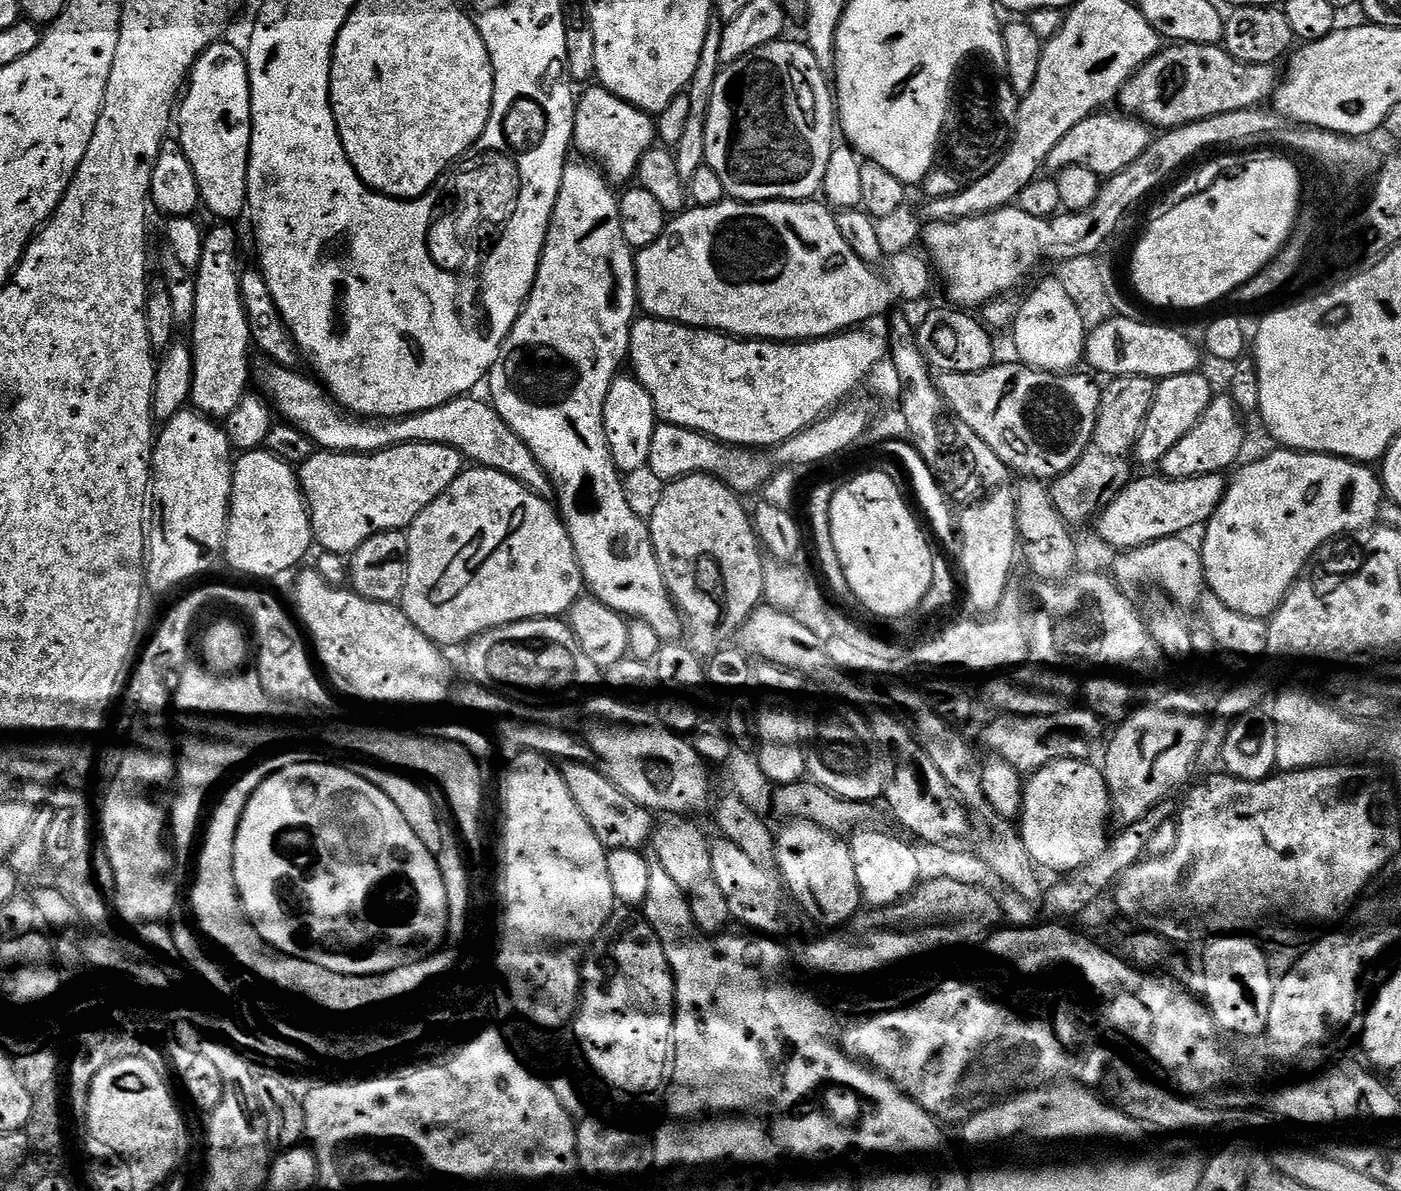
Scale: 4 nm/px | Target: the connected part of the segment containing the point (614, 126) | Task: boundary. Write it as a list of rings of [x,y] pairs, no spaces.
[[[593,86],[584,93],[579,93],[572,143],[585,152],[583,155],[589,161],[599,165],[613,185],[627,185],[627,180],[632,180],[637,175],[644,153],[657,143],[656,124],[652,120],[655,119],[643,109],[635,108],[633,104],[607,92],[605,88]]]

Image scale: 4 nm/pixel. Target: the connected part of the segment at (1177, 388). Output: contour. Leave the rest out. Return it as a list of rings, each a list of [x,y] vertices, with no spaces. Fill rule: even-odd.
[[[1203,371],[1180,373],[1177,376],[1161,379],[1156,385],[1156,394],[1149,408],[1144,425],[1141,426],[1140,436],[1134,449],[1135,459],[1144,464],[1159,465],[1164,455],[1174,448],[1182,437],[1202,418],[1203,412],[1210,406],[1214,390],[1212,384],[1203,376]]]

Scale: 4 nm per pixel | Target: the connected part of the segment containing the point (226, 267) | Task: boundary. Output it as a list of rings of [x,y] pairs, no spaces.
[[[216,226],[204,236],[201,262],[195,269],[196,302],[192,315],[192,395],[191,403],[212,418],[227,418],[236,404],[246,395],[248,384],[248,350],[252,346],[252,324],[244,309],[244,296],[240,293],[240,256],[236,253],[236,232],[232,226]]]

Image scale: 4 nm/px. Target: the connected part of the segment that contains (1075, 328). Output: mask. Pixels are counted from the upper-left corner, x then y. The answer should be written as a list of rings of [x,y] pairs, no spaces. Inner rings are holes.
[[[1059,277],[1042,281],[1015,311],[1012,327],[1015,354],[1022,362],[1039,370],[1059,374],[1072,369],[1085,357],[1088,327],[1076,303]]]

